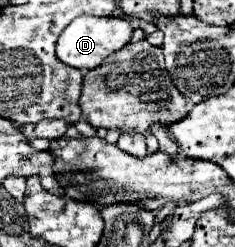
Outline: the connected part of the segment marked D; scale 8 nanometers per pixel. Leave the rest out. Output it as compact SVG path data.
M79 16L75 18L59 36L57 40L57 58L73 68L85 68L91 70L95 66L101 66L103 60L121 50L125 44L129 44L133 34L133 28L129 24L129 20L119 18L119 16Z

